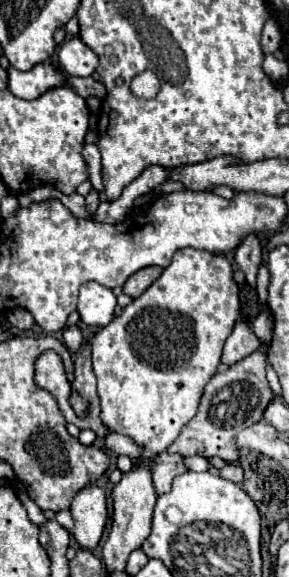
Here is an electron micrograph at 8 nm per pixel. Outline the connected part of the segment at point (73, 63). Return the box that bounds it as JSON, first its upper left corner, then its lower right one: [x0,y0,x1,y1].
[58,36,98,76]

